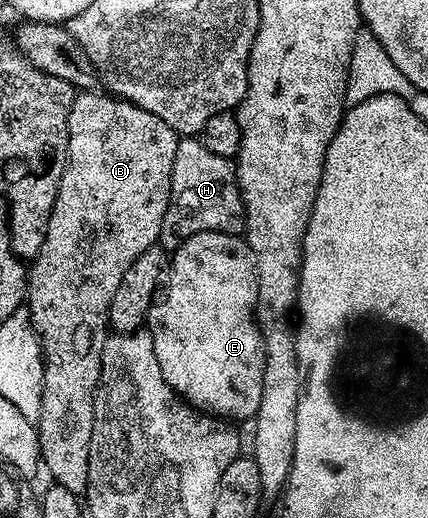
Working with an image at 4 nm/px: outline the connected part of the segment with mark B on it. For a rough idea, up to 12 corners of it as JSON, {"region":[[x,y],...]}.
{"region":[[77,92],[26,308],[40,460],[88,488],[108,308],[160,240],[180,137]]}

